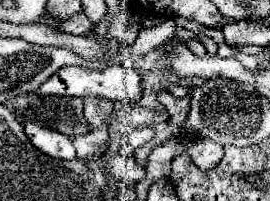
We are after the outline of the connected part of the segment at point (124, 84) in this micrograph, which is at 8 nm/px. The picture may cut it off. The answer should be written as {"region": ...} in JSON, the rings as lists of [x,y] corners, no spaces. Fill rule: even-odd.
{"region":[[[113,65],[103,71],[87,71],[83,67],[63,67],[47,79],[37,91],[39,95],[75,95],[75,97],[85,97],[85,95],[99,95],[107,97],[113,103],[123,101],[123,103],[137,103],[141,99],[141,75],[135,69],[127,69],[123,65]]]}

